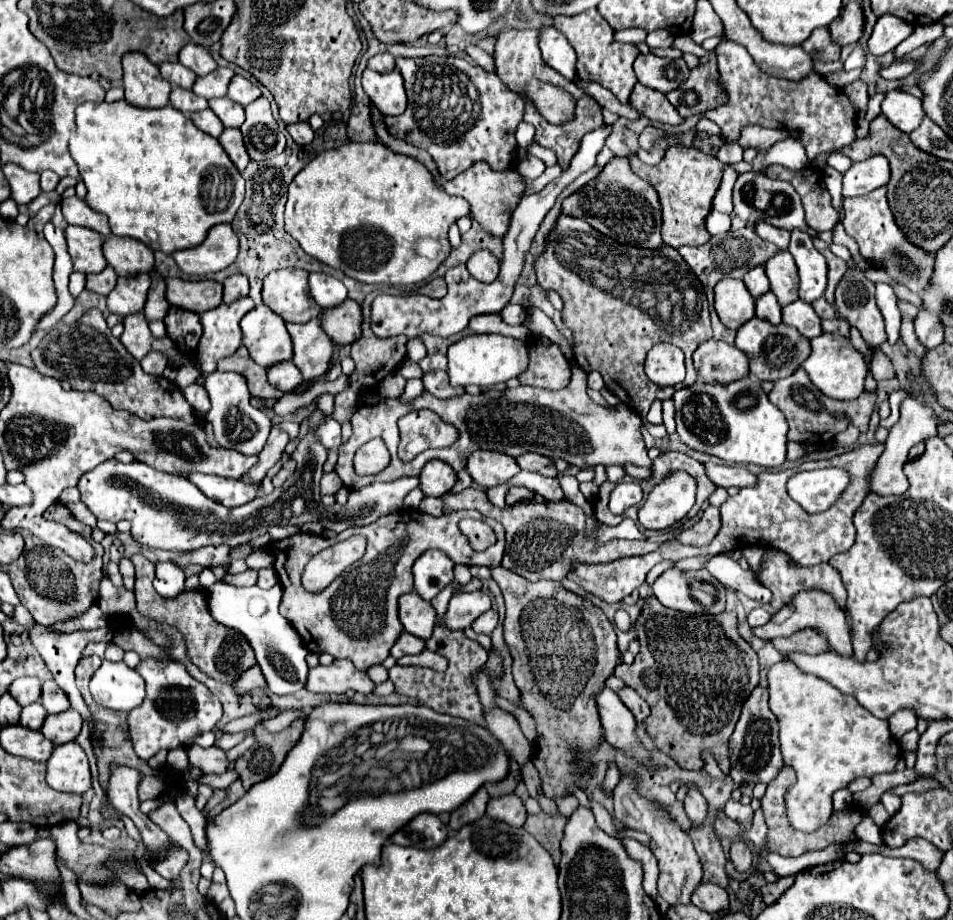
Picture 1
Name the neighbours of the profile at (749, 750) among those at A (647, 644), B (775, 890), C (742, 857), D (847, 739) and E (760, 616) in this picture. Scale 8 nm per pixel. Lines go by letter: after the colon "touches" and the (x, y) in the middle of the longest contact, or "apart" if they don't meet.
A: touches (734, 728)
B: apart
C: apart
D: touches (777, 724)
E: apart

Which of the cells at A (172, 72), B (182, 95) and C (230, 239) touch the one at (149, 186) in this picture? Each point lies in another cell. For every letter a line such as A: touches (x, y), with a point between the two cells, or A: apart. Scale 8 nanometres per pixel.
A: apart
B: touches (178, 110)
C: touches (203, 239)

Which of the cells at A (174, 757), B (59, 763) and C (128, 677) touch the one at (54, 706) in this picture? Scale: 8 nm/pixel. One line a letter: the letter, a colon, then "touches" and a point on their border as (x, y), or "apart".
A: apart
B: apart
C: apart

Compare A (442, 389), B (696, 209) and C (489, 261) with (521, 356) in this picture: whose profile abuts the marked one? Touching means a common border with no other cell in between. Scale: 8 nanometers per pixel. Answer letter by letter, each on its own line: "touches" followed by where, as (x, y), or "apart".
A: touches (449, 381)
B: apart
C: apart

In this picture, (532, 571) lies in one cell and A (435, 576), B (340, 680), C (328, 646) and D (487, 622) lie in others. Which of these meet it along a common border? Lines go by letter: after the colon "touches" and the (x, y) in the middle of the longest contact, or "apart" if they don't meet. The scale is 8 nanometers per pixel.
A: apart
B: apart
C: touches (491, 518)
D: apart

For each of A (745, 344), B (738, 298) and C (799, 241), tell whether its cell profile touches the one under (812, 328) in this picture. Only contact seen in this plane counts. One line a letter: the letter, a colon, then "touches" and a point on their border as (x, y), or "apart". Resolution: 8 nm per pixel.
A: touches (796, 329)
B: apart
C: touches (805, 301)

